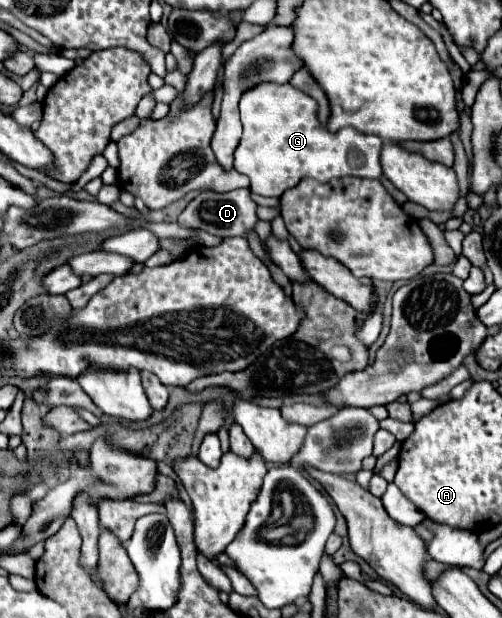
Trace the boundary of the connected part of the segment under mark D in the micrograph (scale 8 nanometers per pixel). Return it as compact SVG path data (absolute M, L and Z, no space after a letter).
M235 189L229 193L217 193L217 191L201 191L179 215L179 225L189 227L189 229L203 229L211 235L219 237L245 237L247 231L251 231L257 223L255 215L255 201L251 199L249 189Z

